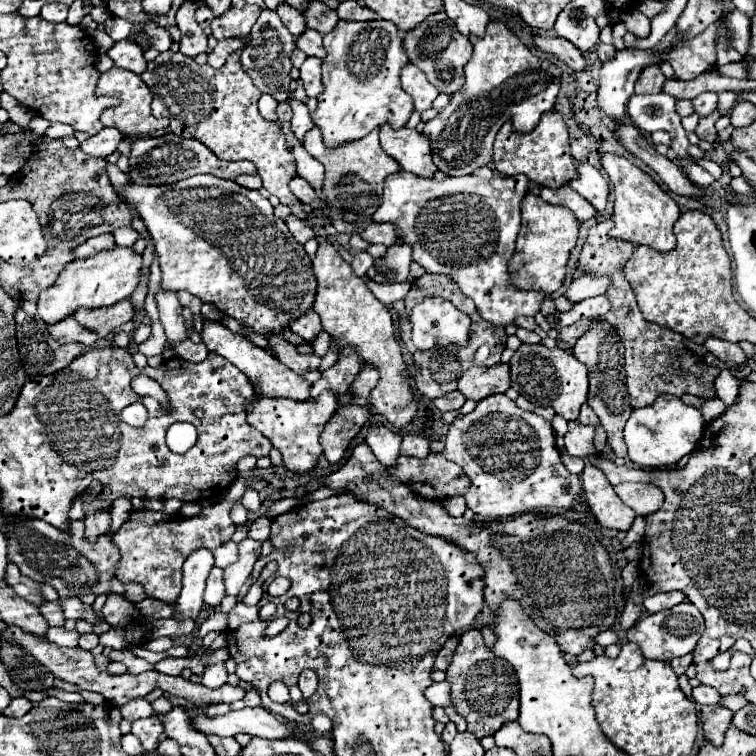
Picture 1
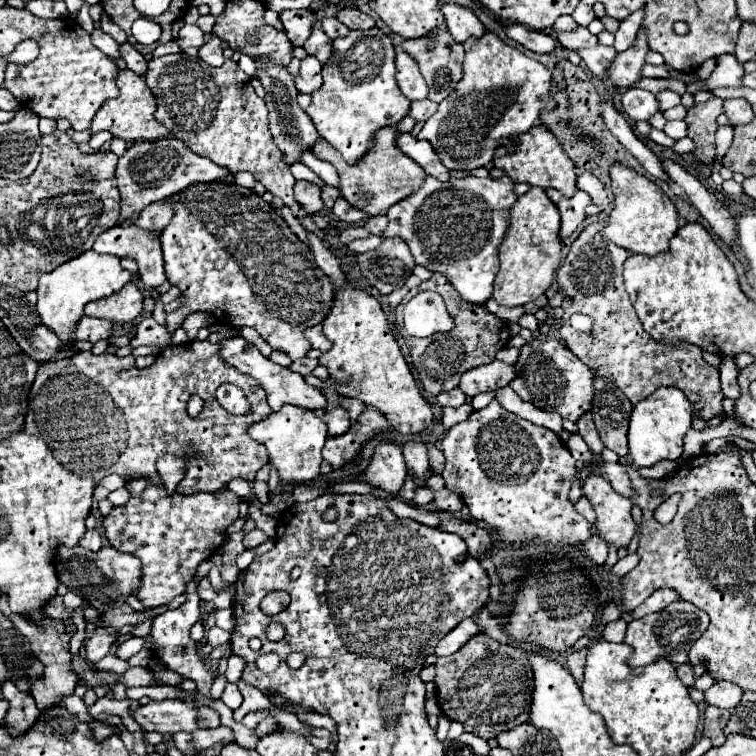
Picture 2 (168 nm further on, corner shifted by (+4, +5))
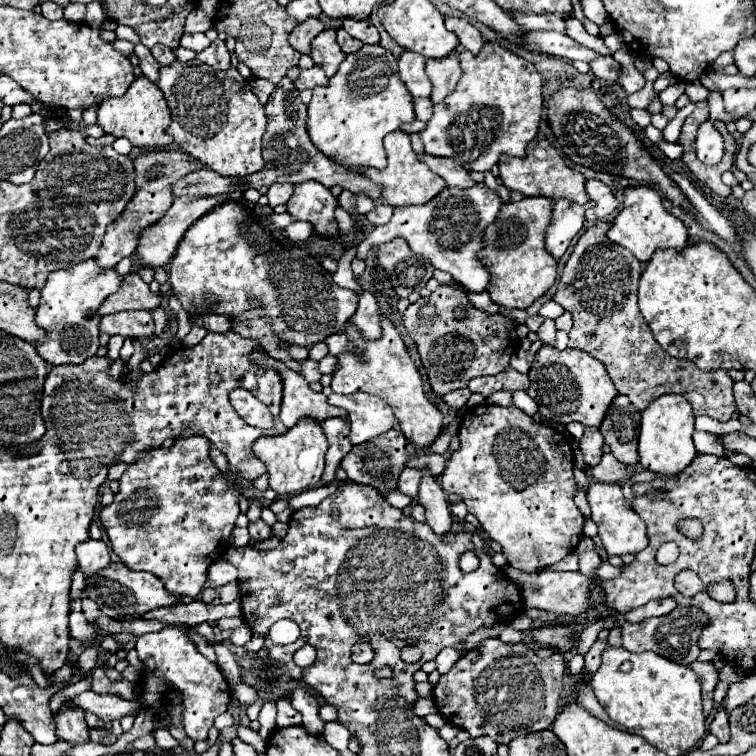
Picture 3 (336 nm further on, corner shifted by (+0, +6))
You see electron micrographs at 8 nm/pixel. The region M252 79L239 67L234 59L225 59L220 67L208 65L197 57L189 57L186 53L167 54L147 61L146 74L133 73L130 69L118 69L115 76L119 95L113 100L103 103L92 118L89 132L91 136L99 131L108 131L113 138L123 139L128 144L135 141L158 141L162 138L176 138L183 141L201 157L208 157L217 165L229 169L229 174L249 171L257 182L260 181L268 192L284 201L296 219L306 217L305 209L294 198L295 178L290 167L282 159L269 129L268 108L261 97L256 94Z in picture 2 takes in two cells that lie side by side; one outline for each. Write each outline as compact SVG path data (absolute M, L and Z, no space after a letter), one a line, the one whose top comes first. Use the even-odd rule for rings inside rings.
M181 51L147 61L143 79L157 102L154 118L164 125L171 138L183 141L194 153L229 169L229 174L249 171L268 192L284 201L296 219L306 217L305 209L294 198L295 178L273 141L268 108L237 61L225 59L220 67L214 67L202 62L199 56L189 57Z
M118 69L115 76L116 86L119 95L113 100L103 103L98 109L96 115L92 118L89 132L91 136L99 131L108 131L113 138L123 139L128 144L134 144L135 141L158 141L162 138L170 137L169 131L154 118L154 112L157 109L157 102L146 85L143 76L133 73L130 69Z

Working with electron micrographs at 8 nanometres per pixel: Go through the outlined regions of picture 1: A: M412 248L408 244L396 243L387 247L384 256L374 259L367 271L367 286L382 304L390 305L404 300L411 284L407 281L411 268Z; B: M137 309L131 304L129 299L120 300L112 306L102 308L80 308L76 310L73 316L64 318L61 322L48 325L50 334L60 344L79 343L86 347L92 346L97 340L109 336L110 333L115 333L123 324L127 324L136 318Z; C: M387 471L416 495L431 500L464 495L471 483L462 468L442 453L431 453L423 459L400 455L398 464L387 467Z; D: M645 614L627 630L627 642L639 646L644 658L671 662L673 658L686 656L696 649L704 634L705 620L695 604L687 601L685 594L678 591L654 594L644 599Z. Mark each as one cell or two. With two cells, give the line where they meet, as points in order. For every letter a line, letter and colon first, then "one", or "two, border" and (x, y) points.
A: two, border (367, 279), (369, 278), (377, 282), (400, 282), (404, 279), (406, 280)
B: two, border (73, 316), (82, 325), (91, 329), (99, 338)
C: one
D: two, border (686, 601), (681, 601), (655, 613), (645, 614)

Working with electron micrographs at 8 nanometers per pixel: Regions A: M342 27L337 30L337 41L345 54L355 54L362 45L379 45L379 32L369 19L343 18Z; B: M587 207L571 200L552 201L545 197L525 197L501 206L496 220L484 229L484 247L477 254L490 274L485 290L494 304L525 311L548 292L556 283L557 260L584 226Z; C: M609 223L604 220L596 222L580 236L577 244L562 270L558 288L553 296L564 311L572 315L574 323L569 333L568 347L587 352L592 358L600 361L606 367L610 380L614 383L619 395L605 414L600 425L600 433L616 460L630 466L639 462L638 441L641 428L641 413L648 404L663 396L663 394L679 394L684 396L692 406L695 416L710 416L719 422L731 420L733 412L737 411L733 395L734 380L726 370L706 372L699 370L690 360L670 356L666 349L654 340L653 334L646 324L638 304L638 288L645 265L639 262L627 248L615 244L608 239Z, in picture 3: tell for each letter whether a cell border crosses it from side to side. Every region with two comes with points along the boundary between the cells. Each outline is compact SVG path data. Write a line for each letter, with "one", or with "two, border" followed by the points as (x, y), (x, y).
A: two, border (342, 29), (353, 37), (363, 44)
B: two, border (553, 201), (550, 218), (544, 233), (544, 248), (556, 261)
C: two, border (619, 395), (625, 395), (641, 412)

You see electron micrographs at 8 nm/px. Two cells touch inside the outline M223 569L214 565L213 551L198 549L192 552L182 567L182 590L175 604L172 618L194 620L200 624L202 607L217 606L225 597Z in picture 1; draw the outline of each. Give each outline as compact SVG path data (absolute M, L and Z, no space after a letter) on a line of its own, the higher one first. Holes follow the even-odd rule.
M198 549L192 552L182 567L182 590L175 604L172 618L179 620L194 620L200 624L199 614L203 602L208 575L214 565L213 551Z
M212 567L206 582L205 591L203 592L203 602L205 606L217 606L221 604L222 598L225 597L225 585L223 569Z

